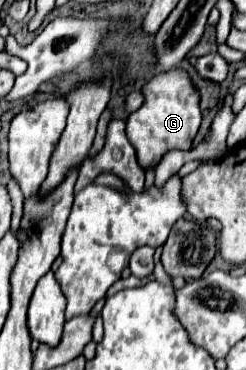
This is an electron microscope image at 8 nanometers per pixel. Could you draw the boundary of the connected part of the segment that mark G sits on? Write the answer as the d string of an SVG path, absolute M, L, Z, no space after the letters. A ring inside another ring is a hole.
M171 69L155 75L141 89L145 101L127 119L127 137L137 151L141 167L157 165L165 151L169 149L191 149L193 139L199 131L201 109L199 109L199 89L191 81L185 69Z

